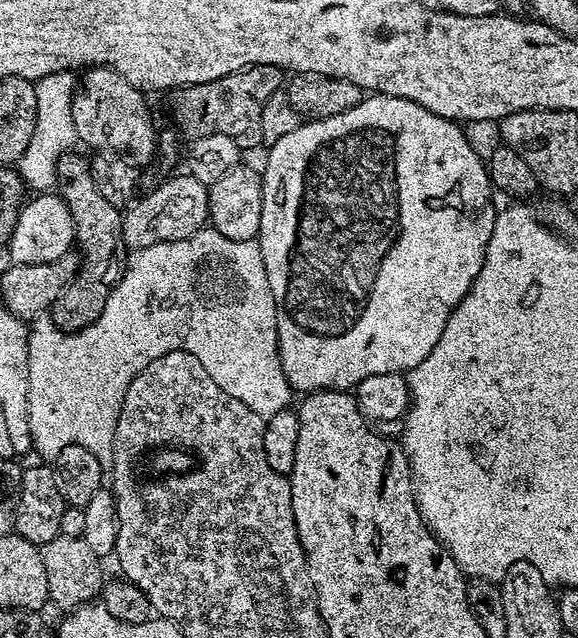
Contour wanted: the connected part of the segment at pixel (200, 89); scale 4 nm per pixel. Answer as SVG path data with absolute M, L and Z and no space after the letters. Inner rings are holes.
M251 65L239 73L213 79L209 83L184 85L174 90L171 101L171 117L175 120L174 128L188 139L209 135L227 135L239 142L243 151L260 148L261 107L269 95L280 92L285 81L284 70L275 65Z

